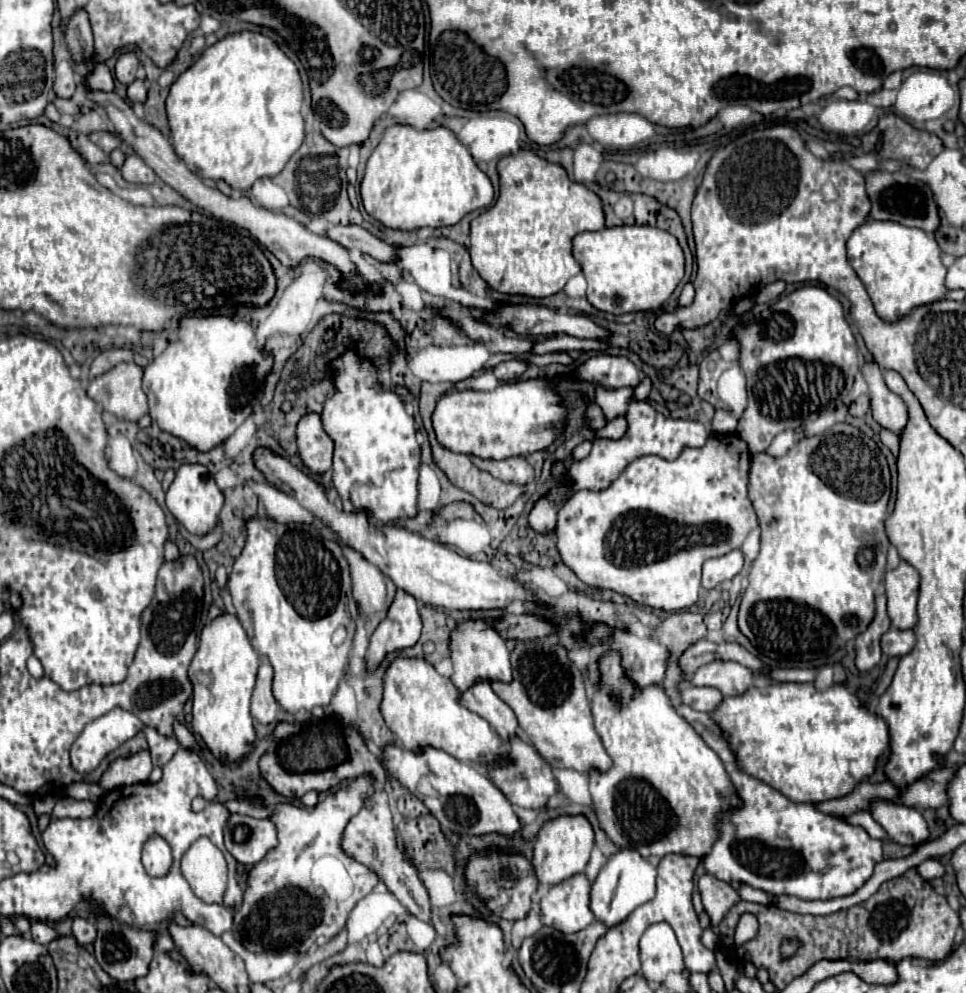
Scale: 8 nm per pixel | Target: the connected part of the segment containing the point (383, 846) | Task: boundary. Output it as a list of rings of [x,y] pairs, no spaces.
[[[346,729],[346,749],[356,751],[356,779],[362,777],[362,775],[370,775],[374,793],[366,799],[366,807],[360,809],[358,817],[352,817],[350,823],[346,825],[342,847],[350,857],[354,857],[356,861],[370,867],[386,883],[386,887],[396,895],[396,899],[408,909],[408,913],[412,913],[414,917],[418,917],[422,921],[430,921],[428,891],[426,891],[424,883],[418,879],[418,873],[412,867],[412,863],[406,859],[404,851],[398,849],[398,845],[396,845],[396,833],[394,833],[394,821],[392,821],[394,817],[392,817],[388,797],[386,797],[386,791],[384,791],[386,771],[378,763],[378,759],[368,751],[368,747],[358,737],[358,733],[348,731],[348,729]]]

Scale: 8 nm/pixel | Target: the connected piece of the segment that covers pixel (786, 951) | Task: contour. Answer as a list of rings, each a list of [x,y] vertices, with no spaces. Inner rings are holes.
[[[786,939],[786,941],[782,941],[782,945],[780,945],[780,955],[782,955],[784,959],[788,959],[788,957],[792,957],[798,949],[800,949],[800,941],[798,941],[798,939]]]

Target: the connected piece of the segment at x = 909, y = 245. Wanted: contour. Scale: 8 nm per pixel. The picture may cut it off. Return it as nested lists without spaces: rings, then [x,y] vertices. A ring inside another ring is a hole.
[[[866,221],[846,241],[846,251],[848,251],[848,261],[854,267],[856,275],[860,281],[866,285],[866,291],[876,307],[876,313],[882,319],[896,321],[902,315],[910,313],[918,305],[926,305],[932,301],[938,301],[946,293],[944,277],[946,277],[946,267],[940,259],[940,247],[934,235],[922,231],[922,229],[912,229],[906,225],[898,225],[894,221]]]

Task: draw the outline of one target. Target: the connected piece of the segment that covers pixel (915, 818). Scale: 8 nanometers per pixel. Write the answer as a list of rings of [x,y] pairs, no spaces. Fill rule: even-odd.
[[[874,801],[870,813],[886,829],[888,837],[900,845],[916,847],[928,839],[928,825],[914,807],[894,801]]]

